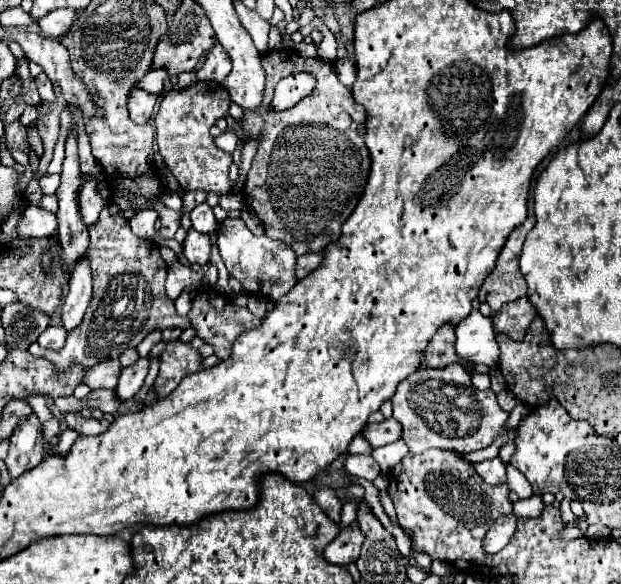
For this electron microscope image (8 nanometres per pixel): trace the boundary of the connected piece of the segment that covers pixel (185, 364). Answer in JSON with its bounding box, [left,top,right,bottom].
[152,339,202,399]

